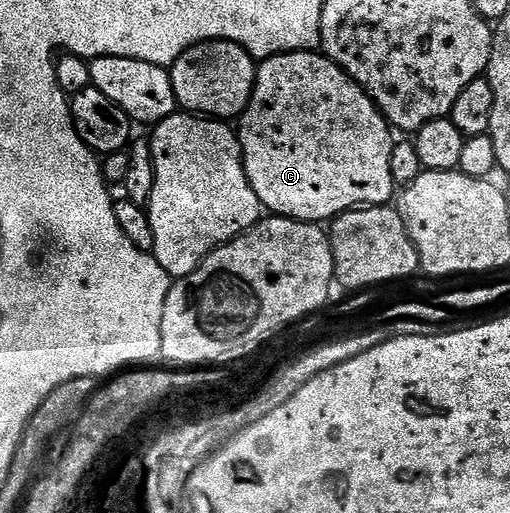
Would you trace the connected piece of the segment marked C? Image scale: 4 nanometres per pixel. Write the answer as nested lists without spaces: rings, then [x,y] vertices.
[[[319,51],[283,52],[277,56],[271,56],[268,60],[259,61],[256,69],[256,85],[252,91],[252,97],[248,107],[244,109],[239,117],[238,123],[240,123],[240,128],[238,124],[240,152],[244,156],[244,169],[248,175],[248,181],[250,186],[254,186],[254,192],[258,194],[261,205],[269,213],[286,216],[289,220],[331,222],[344,212],[351,212],[353,208],[387,205],[391,201],[388,199],[392,195],[392,199],[397,195],[398,185],[395,176],[392,175],[393,129],[385,120],[384,115],[380,113],[380,109],[372,101],[371,96],[355,80],[351,80],[333,60],[328,59]]]

